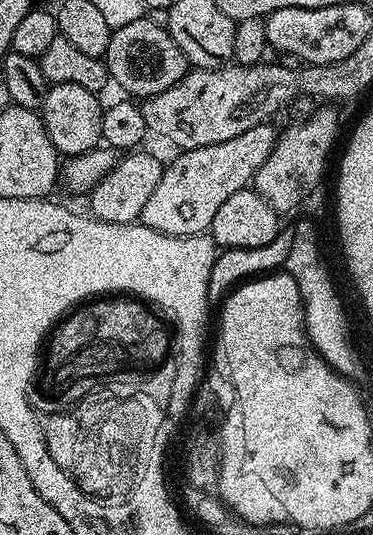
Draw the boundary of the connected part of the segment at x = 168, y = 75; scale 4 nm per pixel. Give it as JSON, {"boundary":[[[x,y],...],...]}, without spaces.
{"boundary":[[[143,18],[136,22],[128,22],[128,26],[113,29],[108,42],[108,50],[104,57],[106,70],[111,81],[114,80],[123,88],[123,93],[134,98],[155,96],[168,86],[176,86],[180,78],[188,71],[188,61],[185,54],[176,46],[165,26],[151,18]]]}

